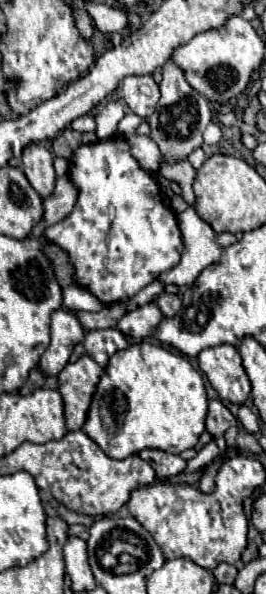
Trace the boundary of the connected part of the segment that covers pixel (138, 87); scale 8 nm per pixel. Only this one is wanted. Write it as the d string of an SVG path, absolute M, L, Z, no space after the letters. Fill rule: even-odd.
M151 75L125 77L121 83L125 105L139 117L149 117L159 101L159 87Z

